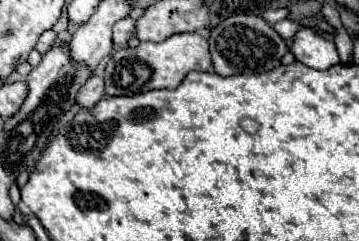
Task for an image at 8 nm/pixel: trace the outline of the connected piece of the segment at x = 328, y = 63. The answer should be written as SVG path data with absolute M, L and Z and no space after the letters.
M300 29L290 51L300 63L312 69L328 69L340 63L336 45L330 39L316 35L312 29Z

